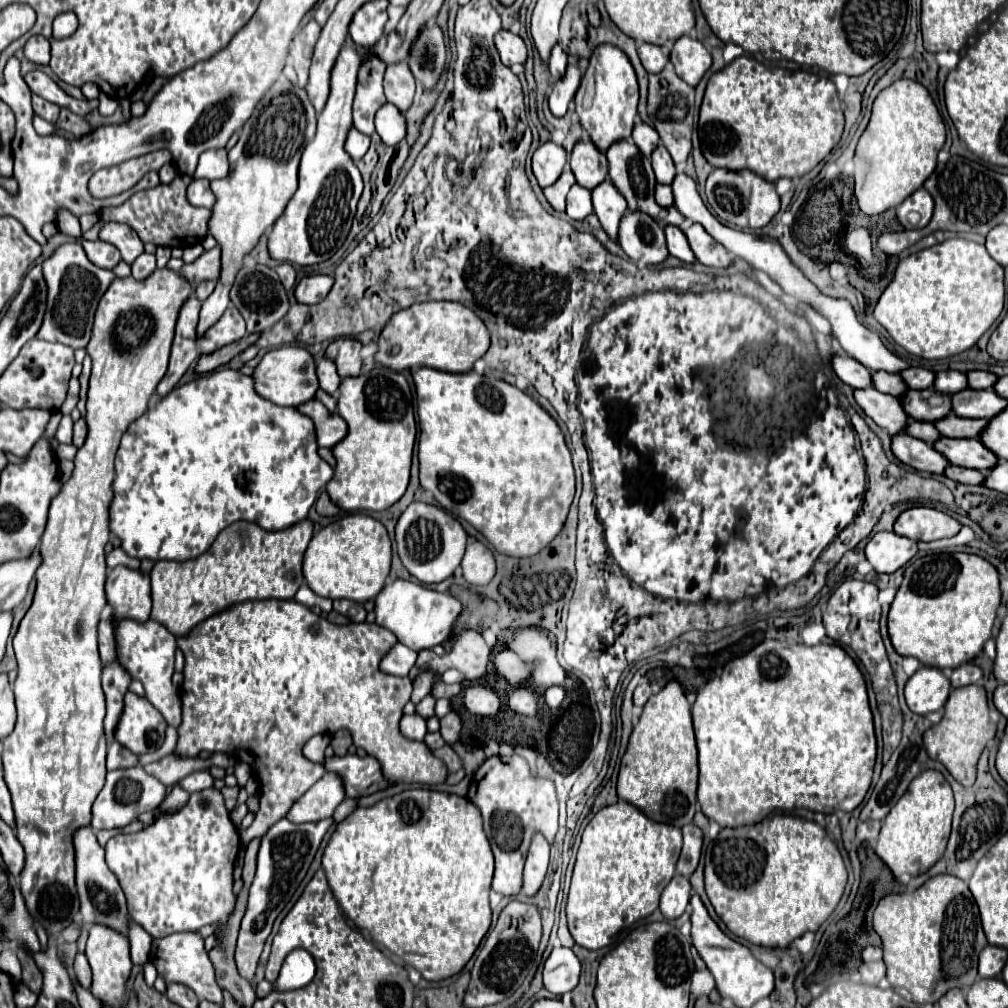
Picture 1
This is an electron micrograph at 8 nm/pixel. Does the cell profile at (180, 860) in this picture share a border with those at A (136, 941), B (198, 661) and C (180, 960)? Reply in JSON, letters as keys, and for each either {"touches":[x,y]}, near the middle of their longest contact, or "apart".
{"A":{"touches":[142,927]},"B":{"touches":[239,838]},"C":{"touches":[175,932]}}

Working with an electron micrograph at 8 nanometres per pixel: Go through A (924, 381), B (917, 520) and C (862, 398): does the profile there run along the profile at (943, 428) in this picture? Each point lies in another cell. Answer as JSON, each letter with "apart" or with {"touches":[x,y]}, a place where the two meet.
{"A":"apart","B":"apart","C":"apart"}

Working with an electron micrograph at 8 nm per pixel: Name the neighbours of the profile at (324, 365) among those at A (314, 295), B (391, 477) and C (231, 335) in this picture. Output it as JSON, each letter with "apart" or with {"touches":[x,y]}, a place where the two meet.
{"A":"apart","B":{"touches":[339,387]},"C":"apart"}

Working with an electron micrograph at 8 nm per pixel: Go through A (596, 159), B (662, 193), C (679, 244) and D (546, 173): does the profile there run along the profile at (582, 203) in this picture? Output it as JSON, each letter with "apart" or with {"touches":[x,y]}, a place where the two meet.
{"A":{"touches":[583,186]},"B":"apart","C":"apart","D":"apart"}

